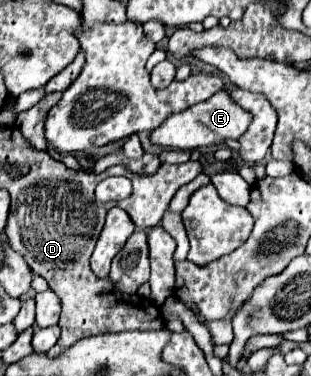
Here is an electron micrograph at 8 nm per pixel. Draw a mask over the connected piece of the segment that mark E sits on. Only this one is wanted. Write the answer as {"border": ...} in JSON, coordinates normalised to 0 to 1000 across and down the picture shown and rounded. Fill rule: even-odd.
{"border":[[[701,242],[682,253],[669,269],[650,269],[637,279],[617,279],[611,290],[540,311],[508,343],[489,348],[489,380],[514,391],[547,391],[547,396],[598,396],[624,402],[637,391],[669,391],[669,386],[701,386],[727,370],[772,370],[797,332],[810,327],[810,306],[778,290],[733,242]]]}

